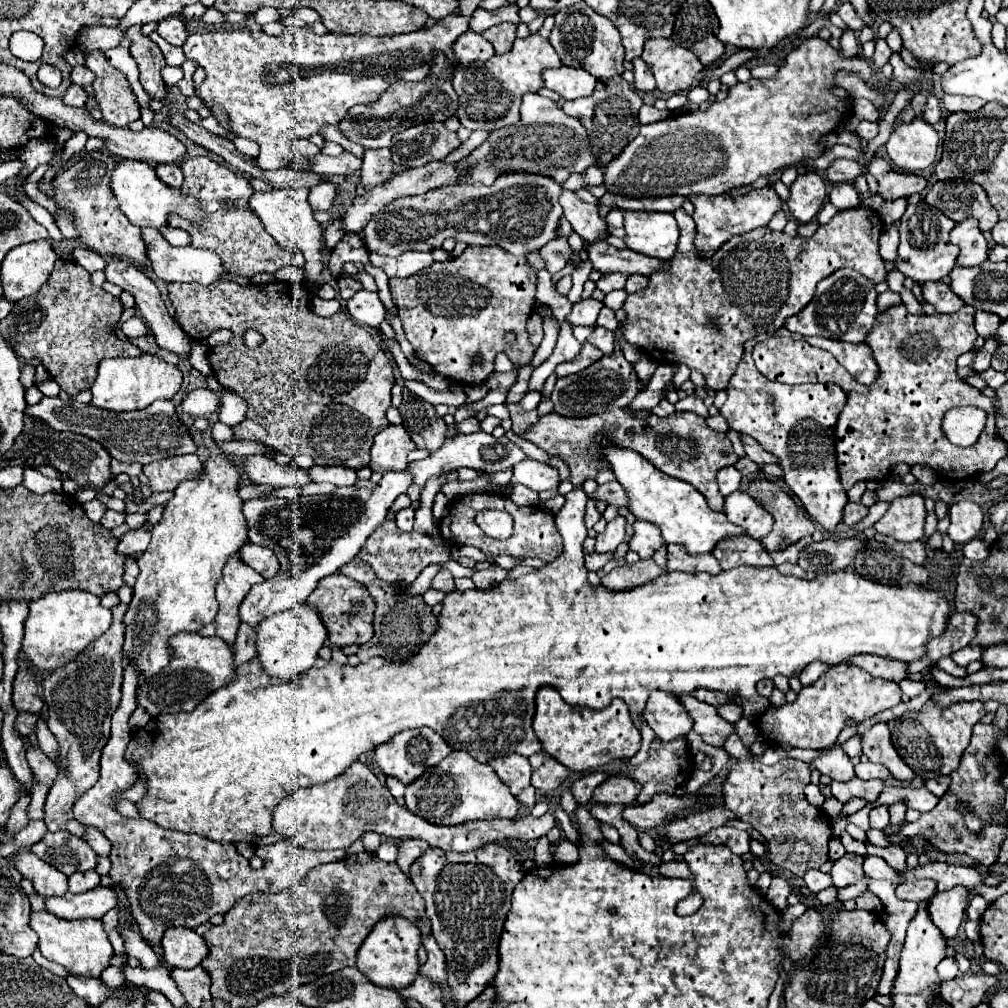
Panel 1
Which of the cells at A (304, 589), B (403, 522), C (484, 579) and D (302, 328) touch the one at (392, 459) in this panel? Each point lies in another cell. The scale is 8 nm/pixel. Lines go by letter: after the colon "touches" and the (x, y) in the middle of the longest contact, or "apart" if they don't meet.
A: touches (395, 470)
B: apart
C: apart
D: touches (372, 442)

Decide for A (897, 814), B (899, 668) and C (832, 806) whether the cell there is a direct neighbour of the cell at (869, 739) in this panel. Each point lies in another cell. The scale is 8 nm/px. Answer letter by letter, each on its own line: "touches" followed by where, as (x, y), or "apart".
A: apart
B: apart
C: apart

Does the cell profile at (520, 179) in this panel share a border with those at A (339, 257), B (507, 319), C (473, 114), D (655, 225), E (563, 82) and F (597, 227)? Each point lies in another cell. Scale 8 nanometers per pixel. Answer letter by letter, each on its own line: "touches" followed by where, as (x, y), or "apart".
A: touches (364, 243)
B: touches (499, 247)
C: apart
D: apart
E: apart
F: touches (559, 203)

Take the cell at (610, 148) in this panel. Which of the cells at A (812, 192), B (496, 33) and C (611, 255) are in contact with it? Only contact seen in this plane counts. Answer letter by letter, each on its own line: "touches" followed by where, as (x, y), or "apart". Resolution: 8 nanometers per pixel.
A: apart
B: apart
C: apart

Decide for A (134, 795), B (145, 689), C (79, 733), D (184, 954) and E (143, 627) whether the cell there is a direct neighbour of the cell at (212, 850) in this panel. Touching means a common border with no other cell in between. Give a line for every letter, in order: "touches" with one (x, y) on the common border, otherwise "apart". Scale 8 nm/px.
A: touches (125, 790)
B: touches (135, 691)
C: touches (107, 740)
D: touches (173, 926)
E: touches (137, 665)

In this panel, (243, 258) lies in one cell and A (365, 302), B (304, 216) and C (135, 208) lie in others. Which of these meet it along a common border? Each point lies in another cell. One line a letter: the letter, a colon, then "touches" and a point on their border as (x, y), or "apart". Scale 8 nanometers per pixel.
A: apart
B: touches (271, 235)
C: touches (182, 215)

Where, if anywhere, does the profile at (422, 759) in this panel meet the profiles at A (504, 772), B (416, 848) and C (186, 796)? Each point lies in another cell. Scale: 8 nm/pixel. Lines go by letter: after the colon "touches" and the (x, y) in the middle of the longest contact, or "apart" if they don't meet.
A: apart
B: apart
C: touches (415, 728)

